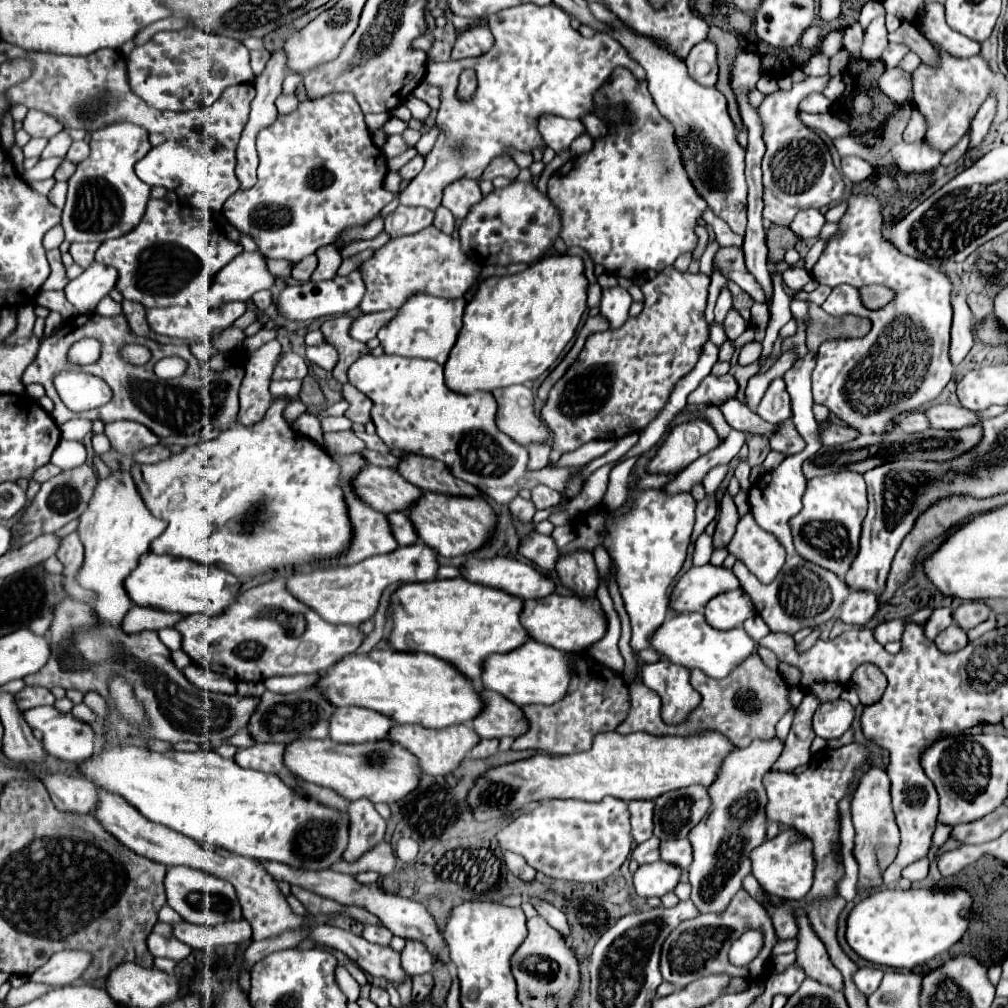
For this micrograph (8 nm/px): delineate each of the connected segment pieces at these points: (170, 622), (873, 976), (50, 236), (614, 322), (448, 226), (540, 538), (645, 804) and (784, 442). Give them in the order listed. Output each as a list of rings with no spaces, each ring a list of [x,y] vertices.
[[[133,605],[127,611],[127,615],[123,617],[121,627],[125,633],[139,633],[143,629],[159,631],[163,627],[173,627],[181,619],[183,619],[183,615],[179,615],[179,613],[163,613],[159,609],[147,609],[147,607]]]
[[[863,967],[863,969],[857,969],[851,979],[853,979],[855,987],[857,987],[863,995],[869,997],[869,995],[879,987],[879,983],[881,983],[881,979],[883,979],[883,971],[877,969],[877,967]]]
[[[55,225],[55,227],[45,235],[43,247],[45,247],[47,251],[51,251],[51,249],[59,247],[61,243],[63,243],[63,227],[61,227],[61,225]]]
[[[623,287],[603,289],[603,299],[599,305],[599,315],[609,321],[609,329],[619,329],[629,319],[629,307],[633,299]]]
[[[439,207],[439,209],[435,211],[435,221],[433,221],[433,225],[435,225],[437,229],[441,229],[443,233],[451,235],[451,233],[455,231],[455,217],[453,217],[451,211],[447,211],[445,207]]]
[[[531,533],[531,537],[527,537],[527,541],[523,541],[523,545],[519,545],[519,553],[523,557],[527,557],[529,561],[533,561],[545,573],[551,573],[559,559],[559,549],[557,549],[555,541],[547,535],[539,535],[539,533]]]
[[[629,801],[635,843],[643,843],[653,833],[653,801]]]
[[[783,421],[779,431],[775,435],[771,435],[771,449],[779,451],[783,455],[795,455],[799,451],[805,449],[805,441],[803,437],[795,431],[791,421]]]

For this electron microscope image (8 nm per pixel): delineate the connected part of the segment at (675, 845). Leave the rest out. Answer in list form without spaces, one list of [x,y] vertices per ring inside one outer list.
[[[689,839],[663,841],[661,843],[661,859],[667,861],[667,863],[671,863],[671,865],[677,865],[683,871],[687,871],[689,865],[691,865],[691,861],[693,861]]]

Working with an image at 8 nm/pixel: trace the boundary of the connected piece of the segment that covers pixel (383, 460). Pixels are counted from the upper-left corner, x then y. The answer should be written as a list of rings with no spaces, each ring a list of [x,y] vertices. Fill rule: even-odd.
[[[365,449],[363,455],[369,459],[371,465],[377,465],[377,467],[391,467],[391,469],[397,469],[399,463],[401,463],[401,457],[395,457],[395,455],[379,455],[379,453],[369,451],[369,449]]]

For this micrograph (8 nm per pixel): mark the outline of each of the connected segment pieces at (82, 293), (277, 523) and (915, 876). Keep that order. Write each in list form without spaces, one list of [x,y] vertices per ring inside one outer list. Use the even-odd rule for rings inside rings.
[[[93,261],[77,279],[69,281],[65,295],[79,313],[93,313],[97,303],[115,287],[115,281],[117,271],[113,267]]]
[[[273,401],[265,417],[255,425],[235,425],[217,439],[189,445],[181,453],[171,453],[165,461],[141,465],[133,463],[133,481],[149,507],[149,511],[167,521],[167,529],[151,541],[157,555],[183,557],[201,565],[215,565],[239,581],[269,571],[271,567],[307,565],[331,559],[347,549],[351,541],[351,525],[347,505],[337,485],[339,465],[315,443],[295,433],[283,419],[287,401]]]
[[[923,857],[923,859],[907,865],[903,869],[903,877],[909,881],[921,881],[927,877],[927,871],[929,871],[929,857]]]

